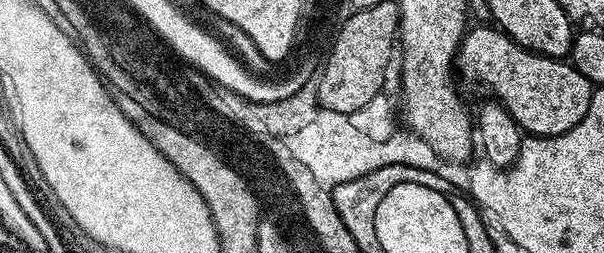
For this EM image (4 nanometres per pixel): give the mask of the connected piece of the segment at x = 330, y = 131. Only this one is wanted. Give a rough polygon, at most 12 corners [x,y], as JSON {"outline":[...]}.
{"outline":[[321,110],[285,138],[328,190],[387,165],[431,170],[468,191],[469,168],[407,132],[370,140]]}

